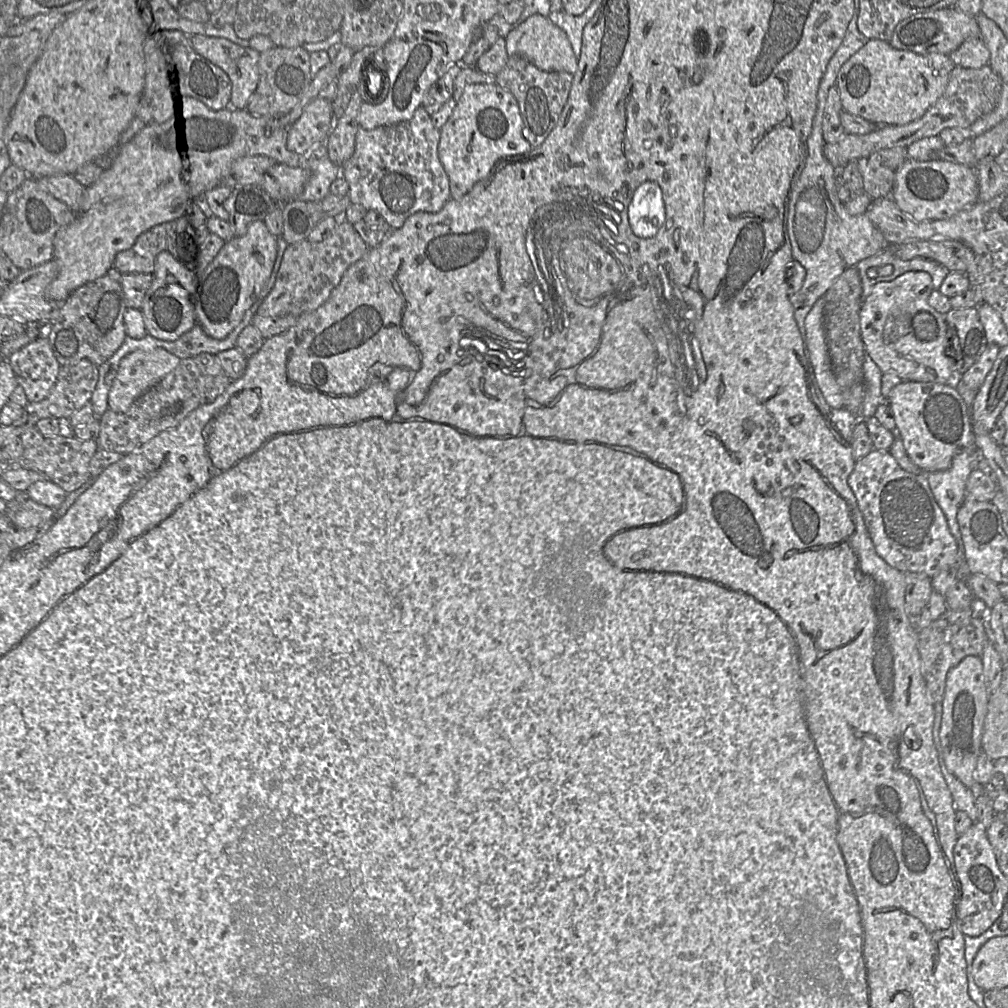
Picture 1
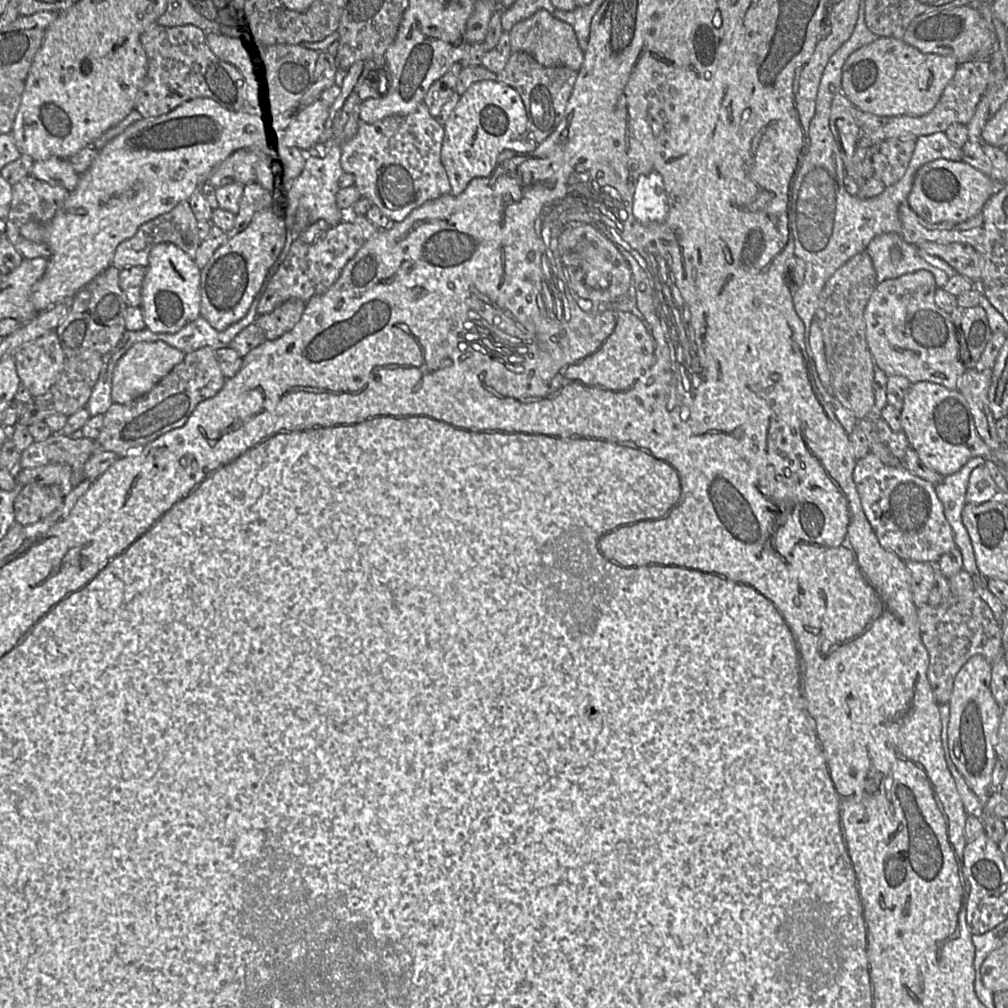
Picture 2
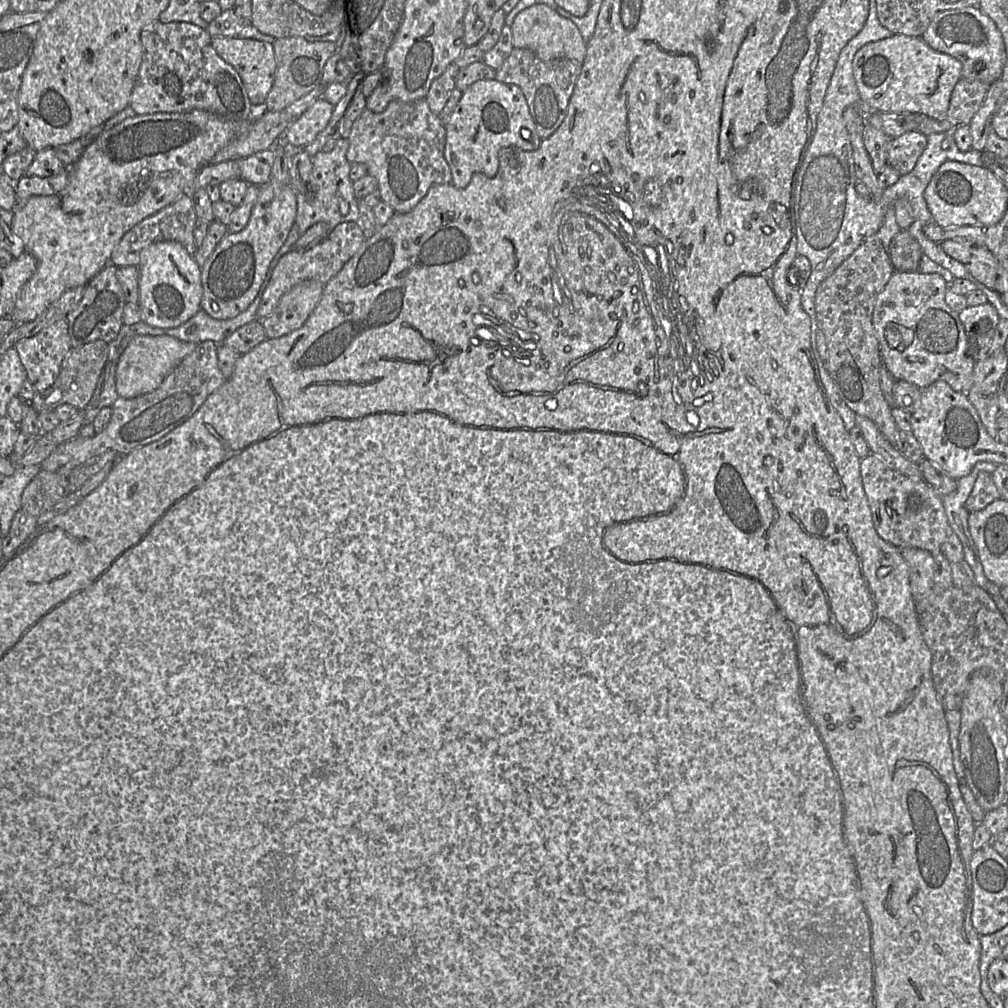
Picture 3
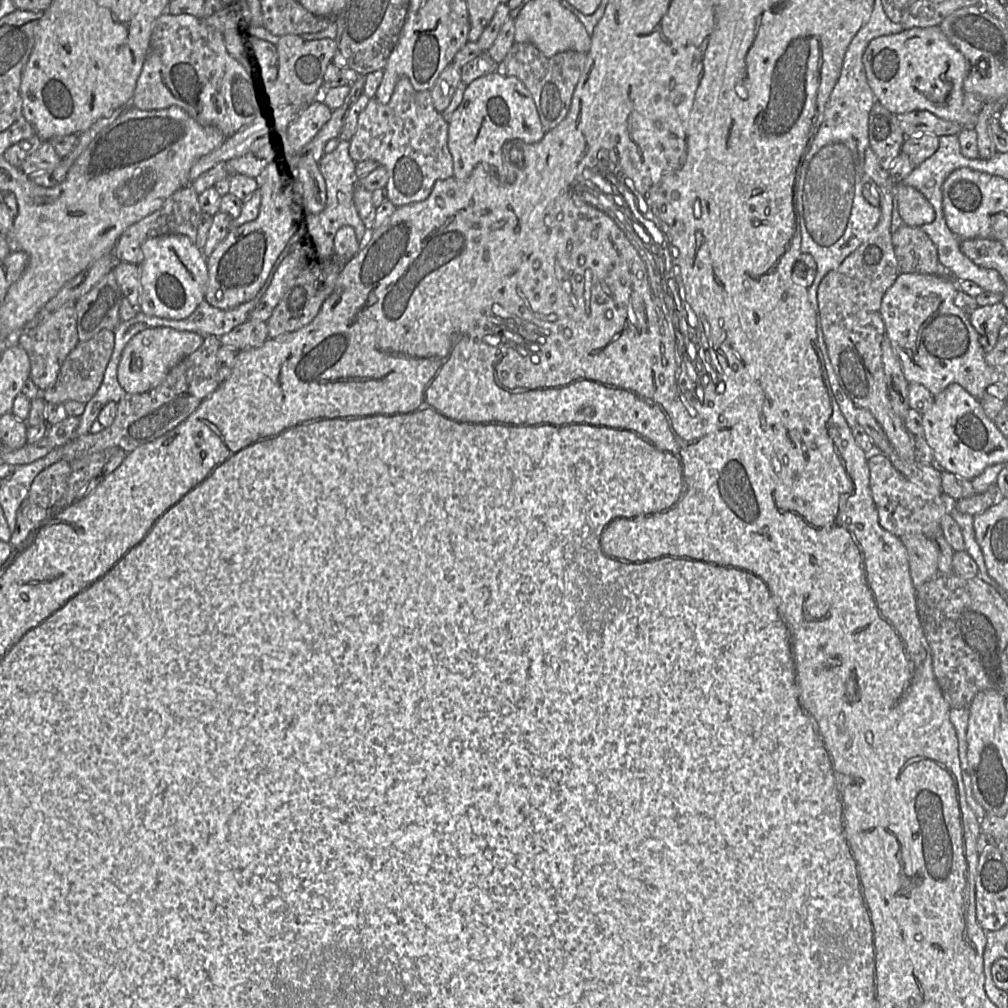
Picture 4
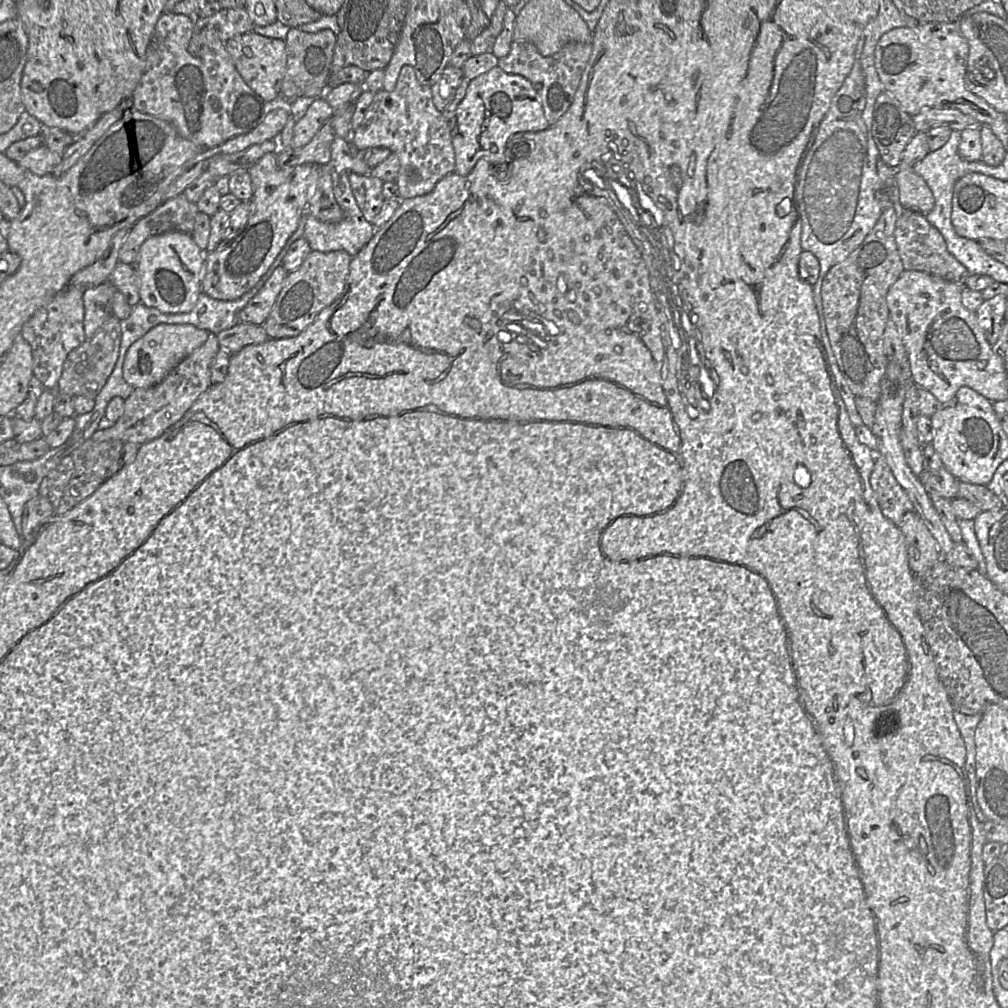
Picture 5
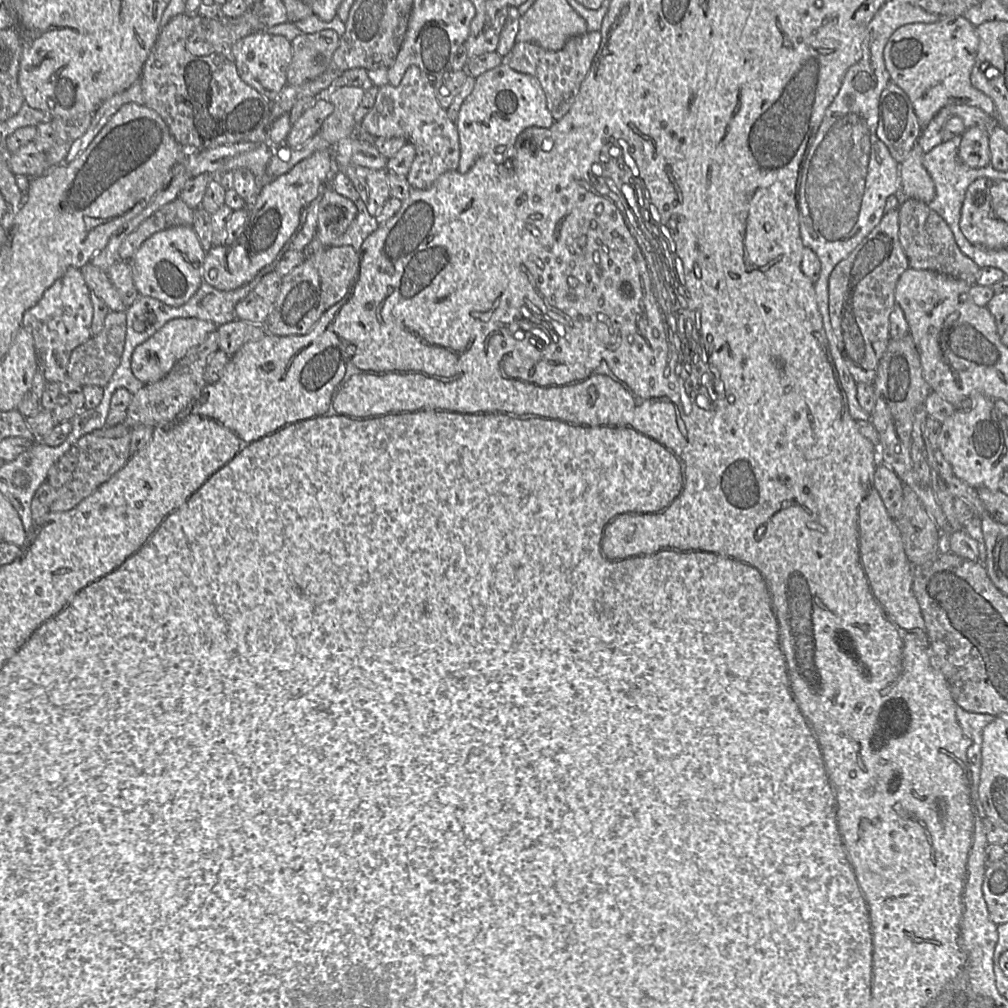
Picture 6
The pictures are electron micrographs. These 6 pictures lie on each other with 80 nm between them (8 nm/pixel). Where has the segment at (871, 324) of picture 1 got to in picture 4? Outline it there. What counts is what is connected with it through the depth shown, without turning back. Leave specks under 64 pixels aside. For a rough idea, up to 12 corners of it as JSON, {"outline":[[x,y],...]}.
{"outline":[[900,272],[885,335],[909,383],[979,400],[985,362],[949,278]]}

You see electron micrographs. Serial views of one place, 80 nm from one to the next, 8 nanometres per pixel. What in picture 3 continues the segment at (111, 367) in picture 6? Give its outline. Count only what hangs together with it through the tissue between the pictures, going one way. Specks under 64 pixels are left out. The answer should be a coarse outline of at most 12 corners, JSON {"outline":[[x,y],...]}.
{"outline":[[96,340],[71,349],[55,382],[36,392],[38,414],[84,410],[108,356]]}

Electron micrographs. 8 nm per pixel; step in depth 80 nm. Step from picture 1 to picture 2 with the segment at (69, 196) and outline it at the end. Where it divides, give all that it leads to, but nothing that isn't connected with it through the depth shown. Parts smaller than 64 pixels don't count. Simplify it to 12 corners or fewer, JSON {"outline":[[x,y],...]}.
{"outline":[[68,160],[34,161],[30,175],[73,191],[79,175]]}

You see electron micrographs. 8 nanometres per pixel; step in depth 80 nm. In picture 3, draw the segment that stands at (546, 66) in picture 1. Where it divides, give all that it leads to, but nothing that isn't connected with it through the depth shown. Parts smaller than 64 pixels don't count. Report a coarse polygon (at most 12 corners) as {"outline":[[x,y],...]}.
{"outline":[[545,4],[513,20],[513,48],[584,61],[578,27]]}

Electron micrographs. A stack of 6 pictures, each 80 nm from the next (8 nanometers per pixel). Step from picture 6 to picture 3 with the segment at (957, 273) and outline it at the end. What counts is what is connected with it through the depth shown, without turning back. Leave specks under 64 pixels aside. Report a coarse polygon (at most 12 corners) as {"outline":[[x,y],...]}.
{"outline":[[908,230],[891,240],[895,271],[917,272],[921,245]]}

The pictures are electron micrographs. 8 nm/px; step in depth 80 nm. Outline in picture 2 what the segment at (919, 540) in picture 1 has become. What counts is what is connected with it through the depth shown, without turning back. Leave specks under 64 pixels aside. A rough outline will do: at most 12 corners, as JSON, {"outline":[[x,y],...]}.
{"outline":[[871,451],[852,477],[885,550],[937,564],[956,547],[933,484]]}

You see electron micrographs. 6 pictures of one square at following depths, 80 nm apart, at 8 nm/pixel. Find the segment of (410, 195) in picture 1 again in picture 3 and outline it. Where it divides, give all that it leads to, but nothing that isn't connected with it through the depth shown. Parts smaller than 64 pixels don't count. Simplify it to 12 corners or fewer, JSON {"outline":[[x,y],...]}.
{"outline":[[425,98],[365,108],[347,160],[411,211],[451,184],[445,125]]}

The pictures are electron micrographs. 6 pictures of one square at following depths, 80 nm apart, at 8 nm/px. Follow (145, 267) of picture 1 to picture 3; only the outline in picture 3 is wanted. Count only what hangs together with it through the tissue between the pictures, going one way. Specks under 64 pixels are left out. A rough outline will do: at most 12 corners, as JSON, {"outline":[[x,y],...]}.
{"outline":[[191,197],[143,219],[114,247],[110,263],[138,266],[141,250],[178,242],[193,256],[197,216]]}

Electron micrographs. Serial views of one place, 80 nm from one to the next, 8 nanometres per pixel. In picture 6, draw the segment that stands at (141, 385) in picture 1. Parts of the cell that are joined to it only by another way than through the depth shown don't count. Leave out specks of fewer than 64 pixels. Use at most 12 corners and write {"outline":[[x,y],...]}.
{"outline":[[193,317],[169,320],[134,349],[133,375],[161,380],[216,329]]}

